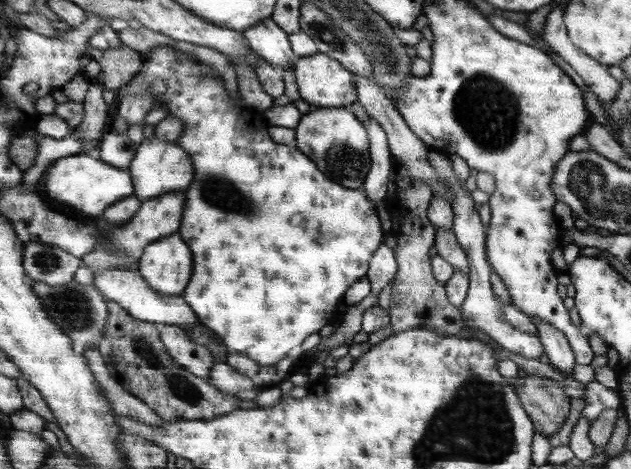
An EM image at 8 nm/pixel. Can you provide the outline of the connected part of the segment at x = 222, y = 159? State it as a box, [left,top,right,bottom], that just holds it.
[116,45,387,366]

